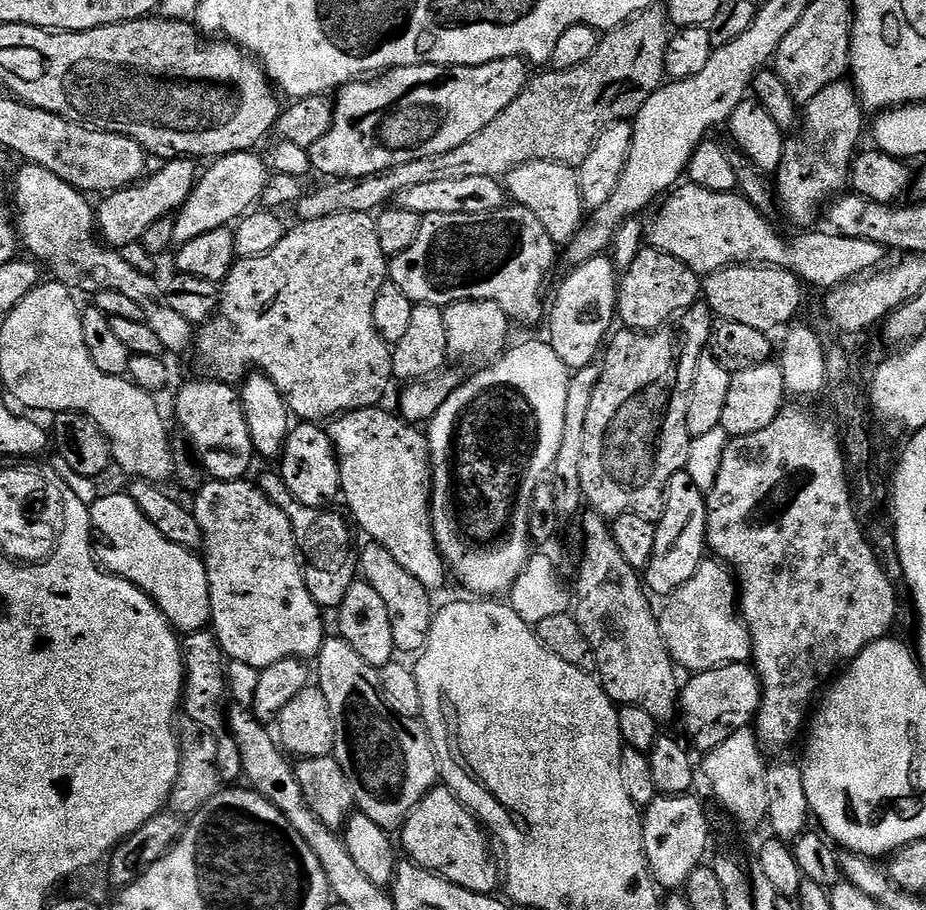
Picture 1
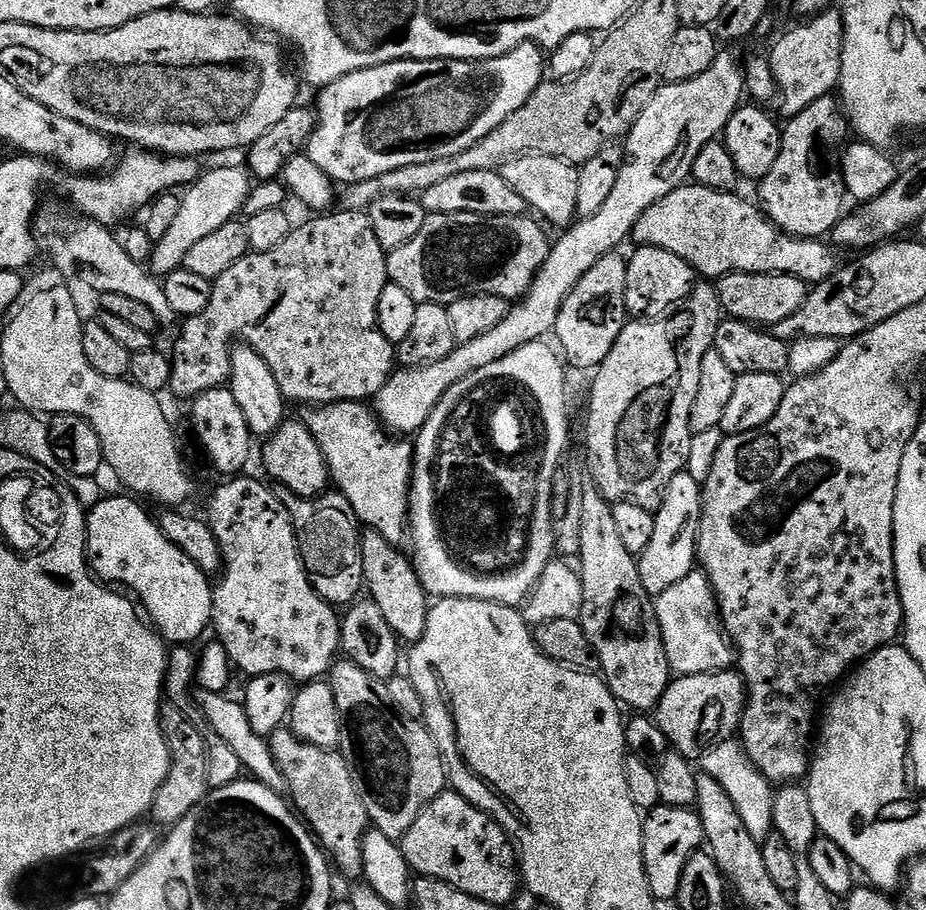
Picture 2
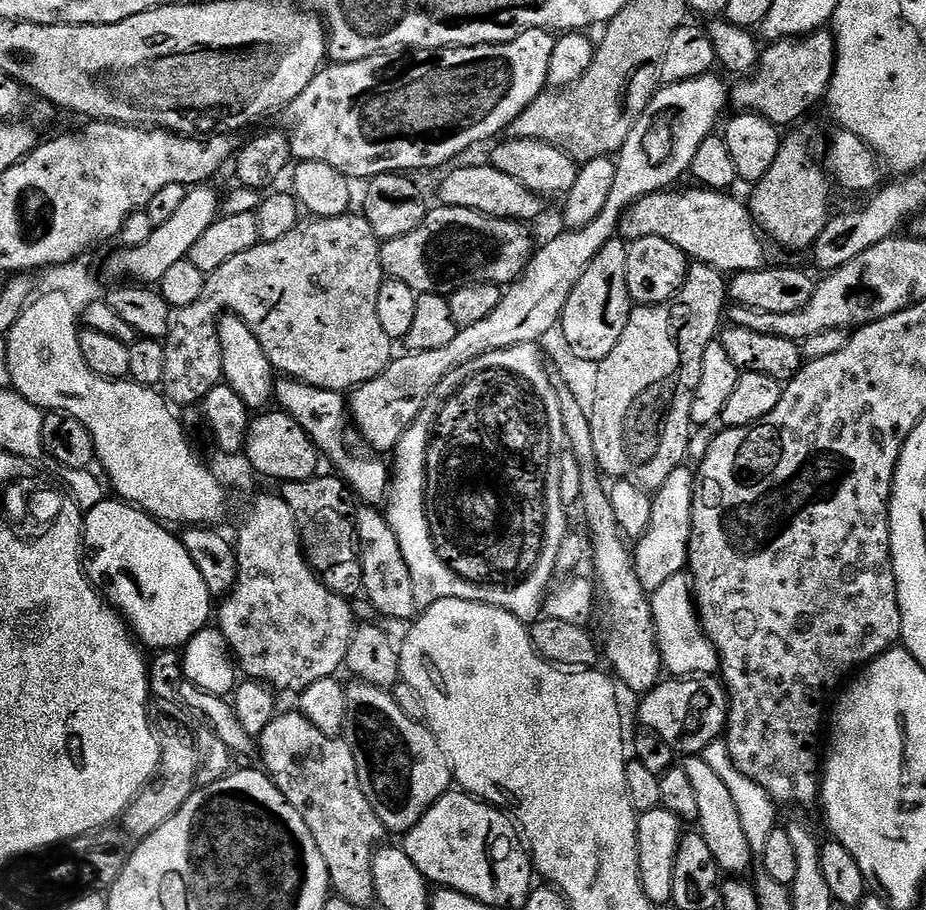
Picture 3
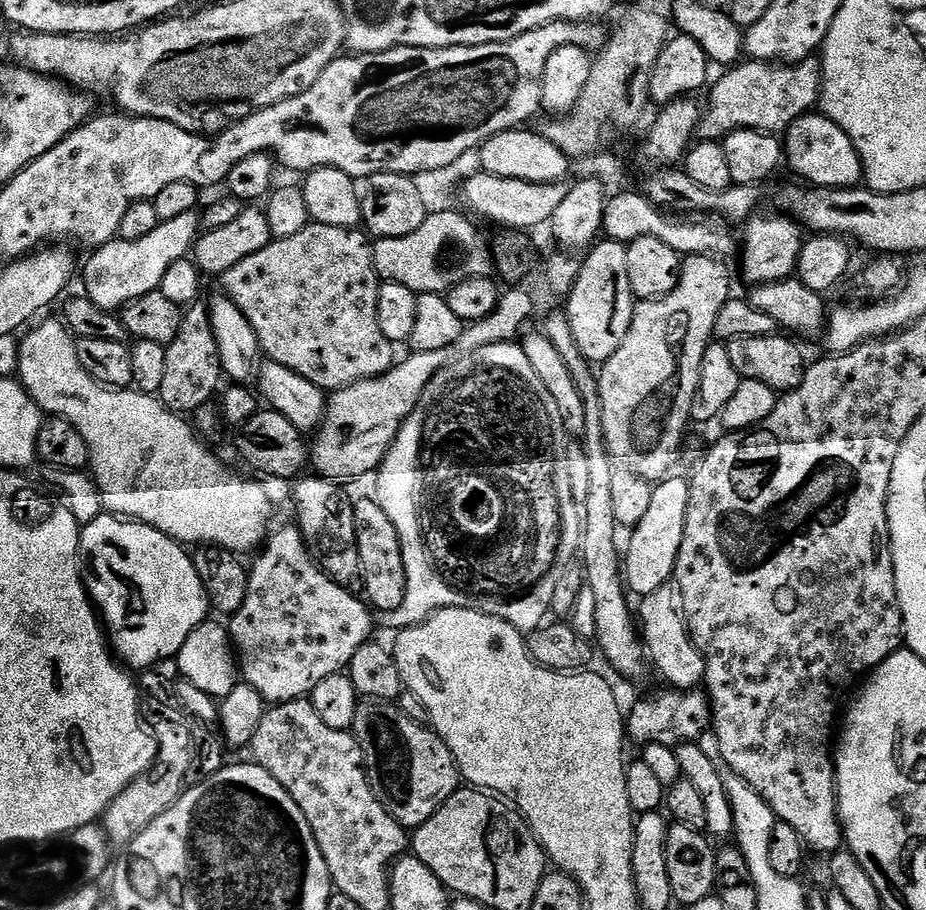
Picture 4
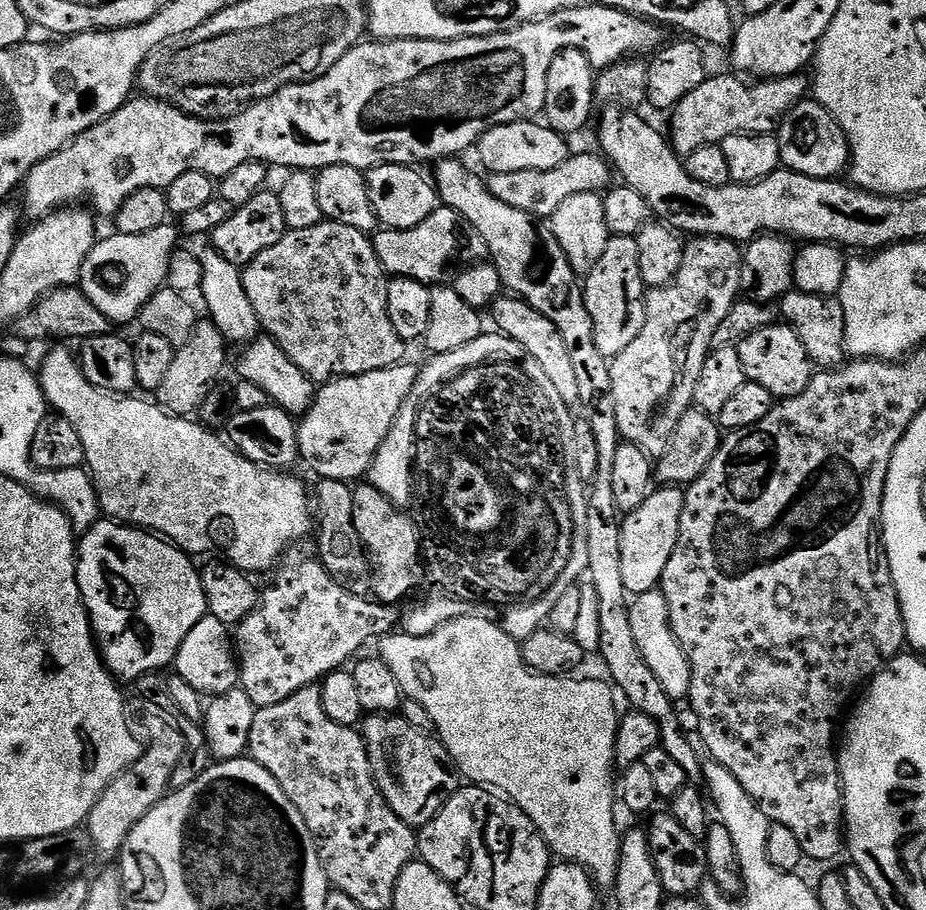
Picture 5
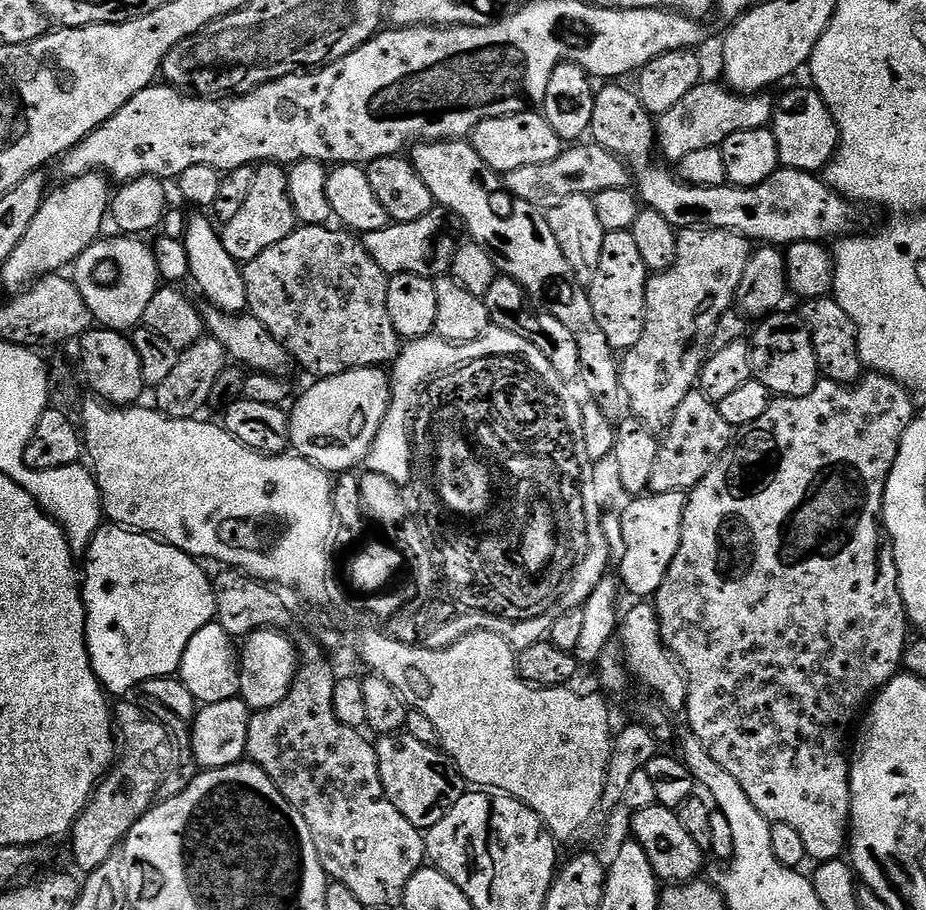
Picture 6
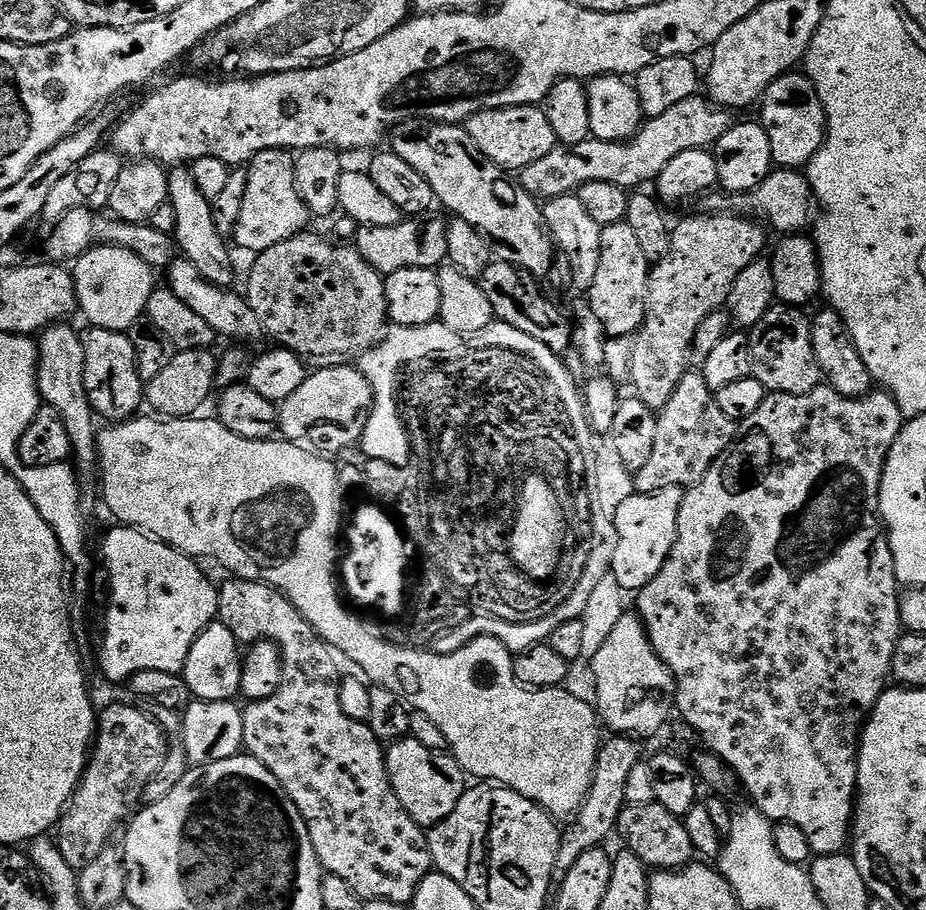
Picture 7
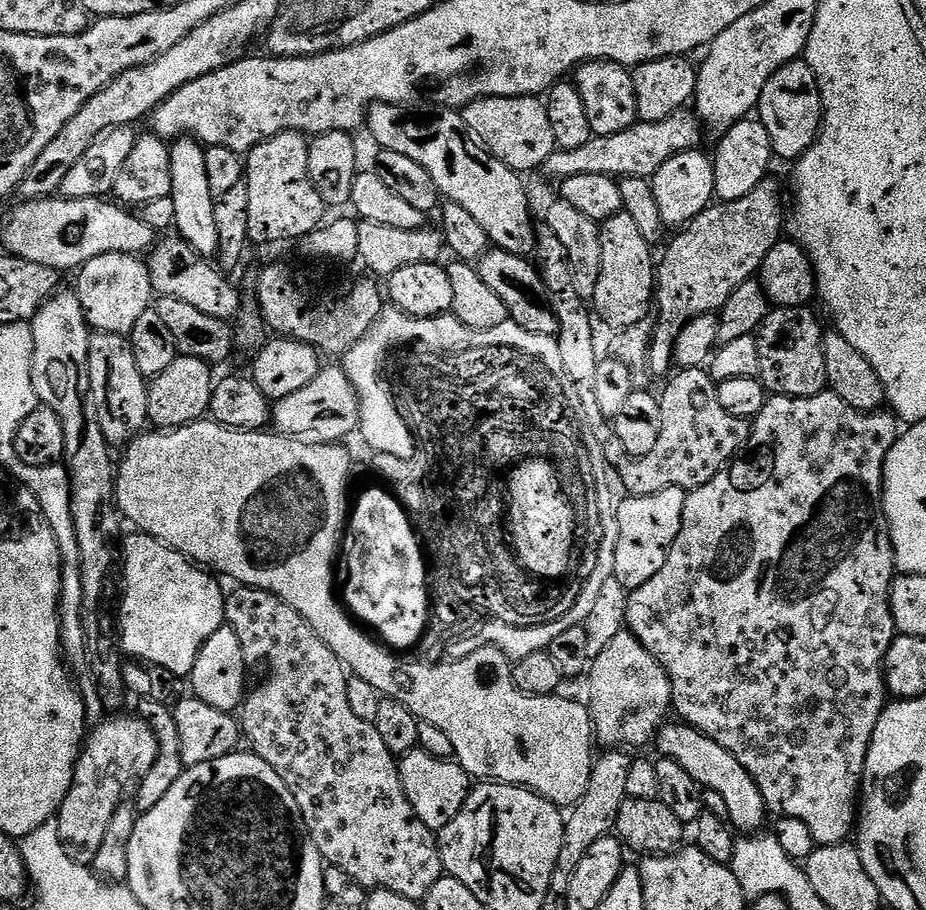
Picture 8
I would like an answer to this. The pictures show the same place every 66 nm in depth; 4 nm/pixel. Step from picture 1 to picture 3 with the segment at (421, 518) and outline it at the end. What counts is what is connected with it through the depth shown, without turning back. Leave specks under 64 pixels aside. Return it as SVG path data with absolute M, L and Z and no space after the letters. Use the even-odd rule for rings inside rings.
M284 378L278 384L278 404L287 416L294 418L294 422L302 426L302 430L306 430L308 437L315 442L316 447L326 457L327 463L329 460L337 468L333 469L340 479L365 505L380 506L387 501L390 495L389 465L380 461L383 459L373 458L371 455L368 455L369 457L359 456L358 453L348 449L350 404L341 393L314 388L309 384L303 384L300 380ZM371 458L376 460L371 460Z

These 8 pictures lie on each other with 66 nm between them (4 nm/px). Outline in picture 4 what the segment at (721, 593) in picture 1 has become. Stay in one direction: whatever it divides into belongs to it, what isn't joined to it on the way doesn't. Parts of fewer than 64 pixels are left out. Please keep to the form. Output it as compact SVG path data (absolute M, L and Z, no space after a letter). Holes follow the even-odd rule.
M671 583L664 584L654 594L639 601L638 624L642 629L644 647L651 663L664 675L665 685L676 690L696 690L704 683L704 656L694 646L688 633L688 623L680 607L680 591Z

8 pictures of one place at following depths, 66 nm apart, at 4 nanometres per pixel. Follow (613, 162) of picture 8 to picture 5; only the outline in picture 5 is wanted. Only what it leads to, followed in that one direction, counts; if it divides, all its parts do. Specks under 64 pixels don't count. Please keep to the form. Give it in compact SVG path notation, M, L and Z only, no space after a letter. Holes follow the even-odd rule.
M740 74L732 76L709 75L708 79L702 82L702 86L697 86L678 102L676 107L671 109L672 132L670 131L670 143L677 156L686 158L694 154L694 150L702 150L702 146L711 144L723 145L726 138L731 136L767 136L775 133L779 129L780 123L784 121L784 116L793 108L798 106L798 102L805 99L810 92L810 80L807 75L797 74L795 76L773 76L771 78L745 78ZM593 152L569 155L568 160L562 162L562 166L554 166L554 170L518 170L514 174L492 174L487 177L486 183L494 198L498 198L506 206L526 210L526 214L537 218L551 218L554 210L558 210L558 206L562 206L566 198L587 192L603 193L613 183L612 165L603 155Z

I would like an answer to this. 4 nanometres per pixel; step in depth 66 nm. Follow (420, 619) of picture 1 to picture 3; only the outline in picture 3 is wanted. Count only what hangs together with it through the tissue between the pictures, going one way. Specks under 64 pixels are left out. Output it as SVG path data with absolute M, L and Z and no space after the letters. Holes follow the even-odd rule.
M360 506L357 507L354 519L364 571L363 595L368 595L369 602L382 615L392 620L411 621L418 612L414 582L410 578L410 566L406 566L406 558L402 558L402 546L398 546L398 538L394 538L394 530L388 525L387 515L379 507Z

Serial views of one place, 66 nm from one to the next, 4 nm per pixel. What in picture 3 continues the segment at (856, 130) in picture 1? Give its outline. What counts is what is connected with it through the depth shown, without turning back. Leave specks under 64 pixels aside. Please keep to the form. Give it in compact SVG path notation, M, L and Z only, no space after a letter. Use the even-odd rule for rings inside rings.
M792 132L789 136L787 133L781 139L778 158L774 158L770 170L762 174L751 192L752 197L746 200L748 213L756 221L757 229L769 241L772 239L774 243L792 252L807 253L816 243L818 234L826 230L830 219L828 207L832 204L834 188L821 161L820 164L816 161L806 133Z

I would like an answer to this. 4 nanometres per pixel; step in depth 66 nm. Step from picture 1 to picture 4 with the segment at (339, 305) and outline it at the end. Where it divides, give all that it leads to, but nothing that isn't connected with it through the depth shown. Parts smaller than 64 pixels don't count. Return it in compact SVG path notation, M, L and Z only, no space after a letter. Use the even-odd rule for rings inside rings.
M309 222L301 232L294 234L290 238L285 240L273 239L271 244L268 244L262 250L258 250L258 254L238 262L238 265L223 273L222 276L227 290L225 293L239 308L244 310L248 320L254 326L257 335L259 335L261 351L269 359L276 360L279 364L286 365L287 368L293 368L295 372L302 374L307 380L314 382L319 388L325 390L345 388L346 385L353 384L356 380L368 380L371 376L381 376L383 372L387 372L392 367L397 359L396 352L392 349L391 342L388 341L389 333L380 325L380 290L382 280L376 270L373 245L370 243L370 240L368 244L367 239L369 240L369 237L356 226L339 228L338 226L326 226L325 224ZM193 303L186 311L175 340L167 345L166 373L158 398L177 414L192 414L198 406L213 399L213 392L222 381L220 351L214 338L209 307Z

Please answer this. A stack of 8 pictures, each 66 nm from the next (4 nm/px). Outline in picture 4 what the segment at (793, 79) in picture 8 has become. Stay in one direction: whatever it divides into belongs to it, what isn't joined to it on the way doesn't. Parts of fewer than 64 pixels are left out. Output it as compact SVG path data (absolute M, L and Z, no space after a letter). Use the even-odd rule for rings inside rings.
M816 110L805 112L788 127L786 164L798 175L805 176L809 185L819 188L851 188L859 185L864 175L864 165L846 130Z

